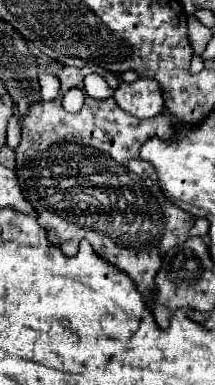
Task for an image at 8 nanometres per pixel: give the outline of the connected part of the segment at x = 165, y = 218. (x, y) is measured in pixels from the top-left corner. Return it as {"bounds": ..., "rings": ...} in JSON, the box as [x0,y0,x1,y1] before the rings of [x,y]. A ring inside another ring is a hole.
{"bounds":[16,66,194,304],"rings":[[[90,66],[90,68],[64,68],[58,78],[60,78],[60,96],[56,100],[50,102],[40,102],[34,104],[24,120],[24,132],[22,132],[22,140],[20,146],[16,148],[16,174],[20,178],[20,184],[24,184],[24,196],[28,198],[28,202],[32,202],[36,214],[38,214],[38,222],[42,228],[46,228],[48,232],[48,240],[52,246],[58,246],[64,256],[76,256],[80,240],[88,240],[94,248],[94,252],[108,264],[116,266],[118,270],[122,270],[124,274],[128,274],[132,278],[132,282],[136,284],[138,292],[142,294],[142,298],[152,304],[154,296],[156,296],[156,282],[154,276],[164,260],[164,254],[180,244],[186,242],[190,238],[190,228],[194,226],[194,218],[192,214],[180,210],[176,204],[168,202],[168,198],[164,198],[162,190],[158,188],[156,182],[156,172],[152,168],[152,164],[144,162],[138,154],[140,146],[152,138],[166,138],[172,140],[174,132],[170,126],[170,120],[160,114],[154,116],[150,120],[140,120],[130,116],[128,112],[124,112],[114,98],[106,98],[106,100],[96,100],[92,96],[86,94],[84,98],[84,106],[78,114],[70,114],[62,108],[62,96],[72,88],[78,86],[84,90],[84,78],[88,74],[100,74],[104,80],[118,80],[110,70],[98,68],[98,66]]]}

